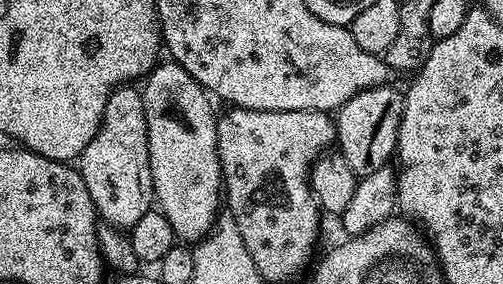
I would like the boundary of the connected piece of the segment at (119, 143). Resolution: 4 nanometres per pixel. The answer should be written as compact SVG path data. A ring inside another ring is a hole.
M123 84L108 96L102 127L80 155L80 173L92 196L92 204L101 221L119 226L122 232L140 220L155 205L154 181L148 152L148 124L144 112L141 89L134 84Z

